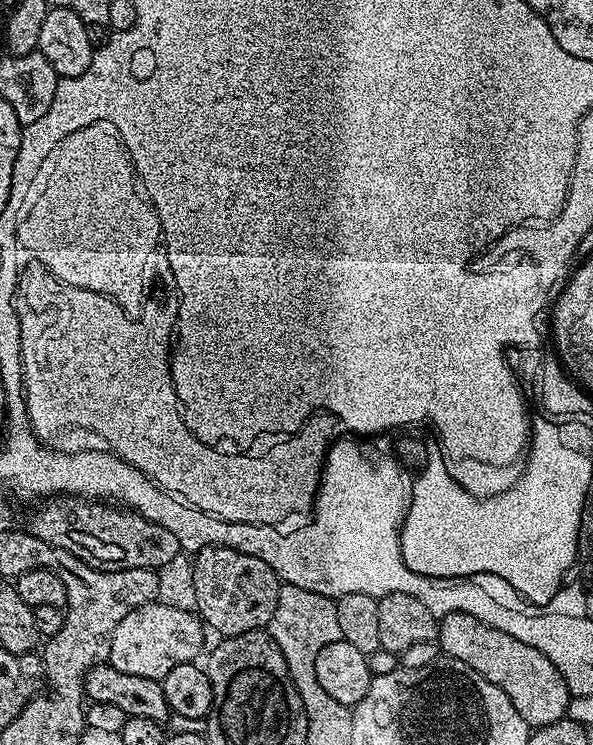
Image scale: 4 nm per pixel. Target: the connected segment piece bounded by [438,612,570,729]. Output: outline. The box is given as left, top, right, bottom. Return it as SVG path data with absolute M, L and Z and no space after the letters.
M451 612L439 617L438 624L464 624L466 666L482 674L486 682L494 682L533 729L545 728L567 717L570 693L562 674L546 654L534 650L534 646L526 646L526 642L518 642L518 638L510 638L510 634L502 634L502 630L474 618L474 614Z

